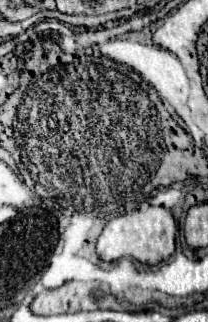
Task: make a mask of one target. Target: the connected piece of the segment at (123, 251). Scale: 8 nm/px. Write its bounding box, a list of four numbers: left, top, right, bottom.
[97,201,177,265]

